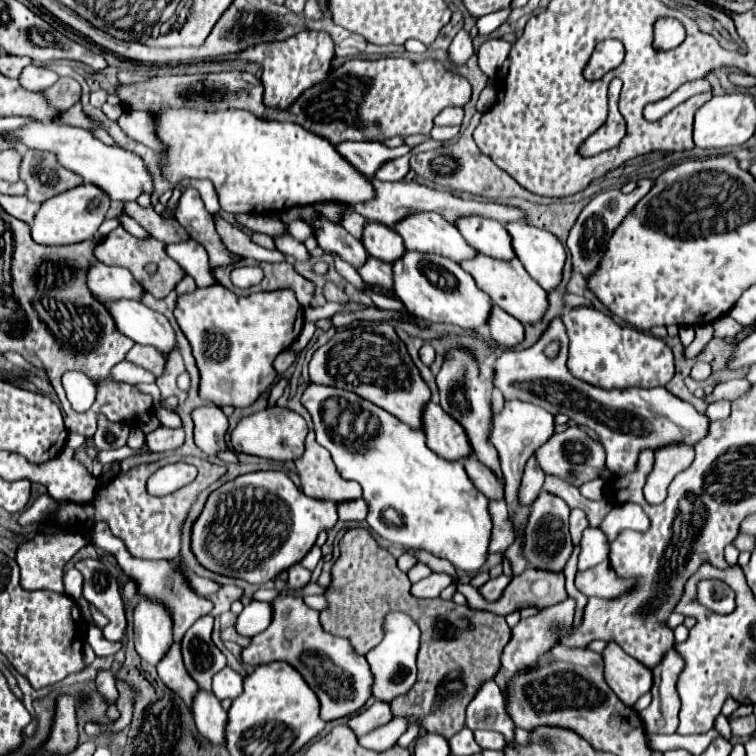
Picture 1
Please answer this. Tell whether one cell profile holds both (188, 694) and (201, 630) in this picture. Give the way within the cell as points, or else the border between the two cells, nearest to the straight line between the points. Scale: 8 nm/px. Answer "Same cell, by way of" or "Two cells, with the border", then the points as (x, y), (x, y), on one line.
Two cells, with the border (180, 643), (183, 664), (185, 665), (185, 668), (187, 669), (189, 676), (191, 676), (191, 678), (195, 680), (195, 682), (199, 685), (200, 689)

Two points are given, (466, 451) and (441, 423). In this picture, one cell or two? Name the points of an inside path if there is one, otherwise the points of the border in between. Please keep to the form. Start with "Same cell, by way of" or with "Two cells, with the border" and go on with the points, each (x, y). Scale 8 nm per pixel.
Same cell, by way of (460, 449)

